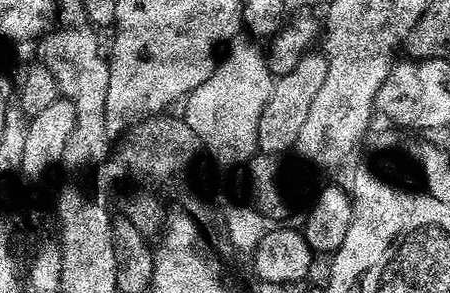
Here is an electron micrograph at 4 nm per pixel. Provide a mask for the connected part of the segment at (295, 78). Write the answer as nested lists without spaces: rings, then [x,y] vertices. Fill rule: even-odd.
[[[310,52],[301,57],[299,64],[295,64],[295,68],[291,68],[291,72],[280,75],[274,81],[270,99],[267,100],[262,115],[258,118],[256,145],[264,153],[277,156],[280,155],[280,150],[285,150],[288,146],[290,149],[296,143],[299,130],[306,123],[311,102],[318,95],[319,88],[326,79],[327,66],[328,60],[324,53]]]

